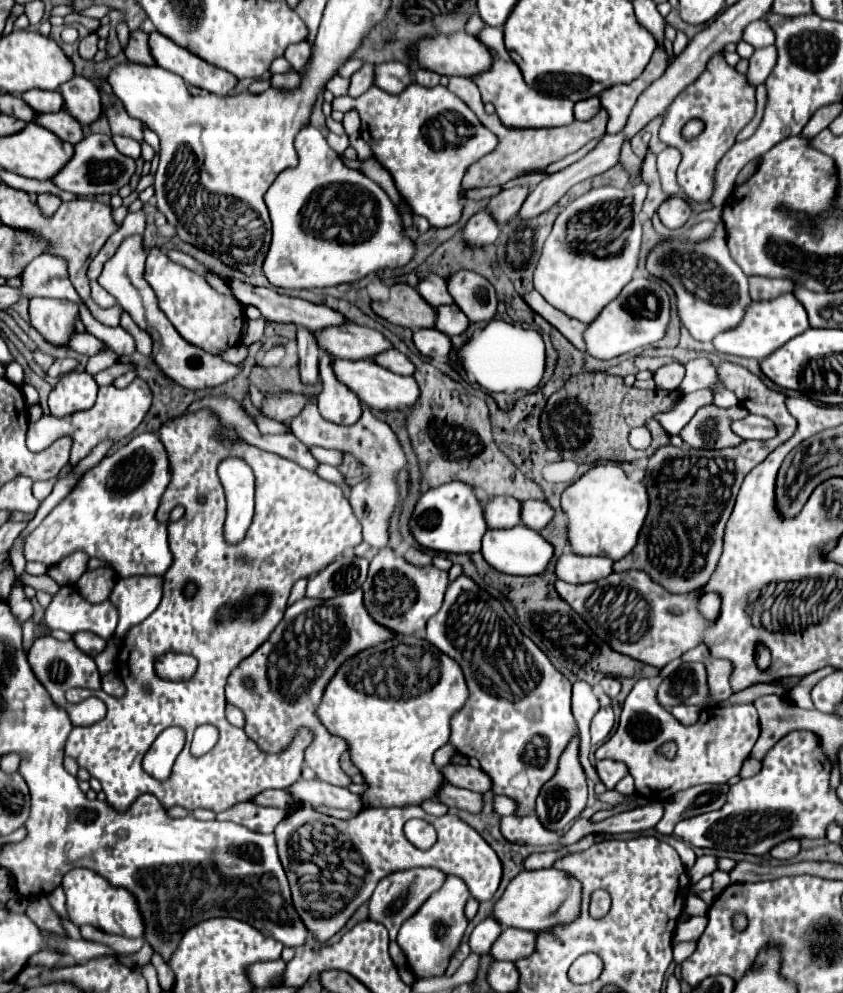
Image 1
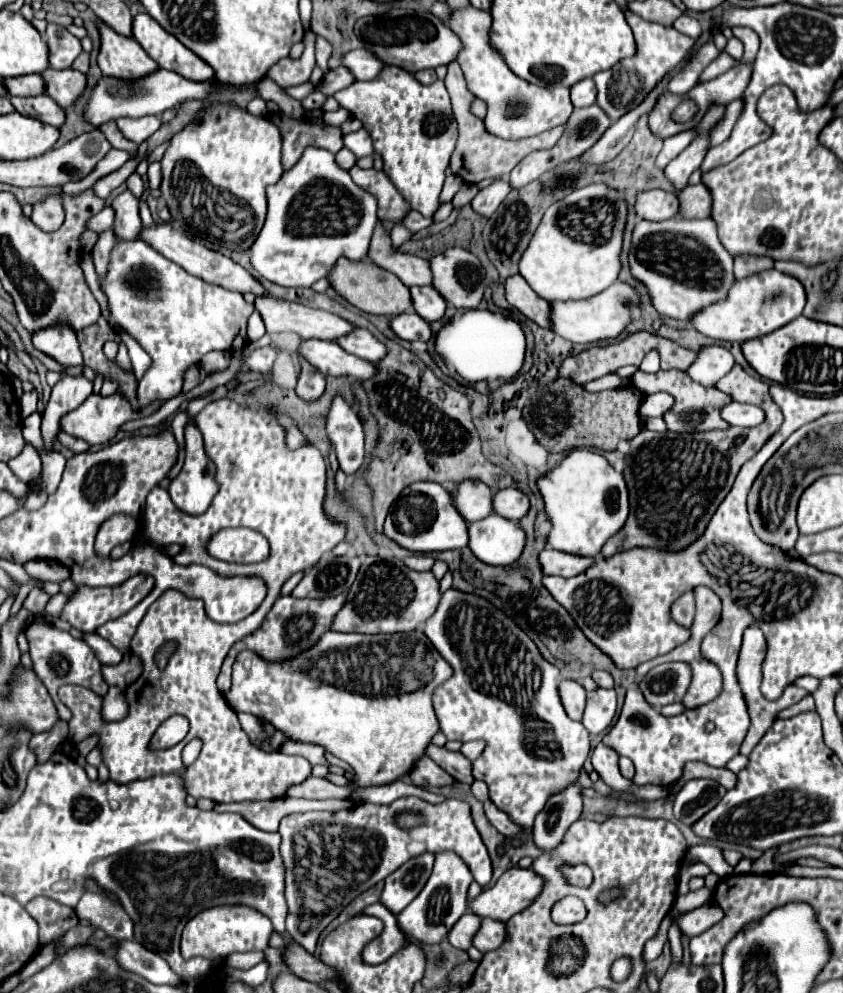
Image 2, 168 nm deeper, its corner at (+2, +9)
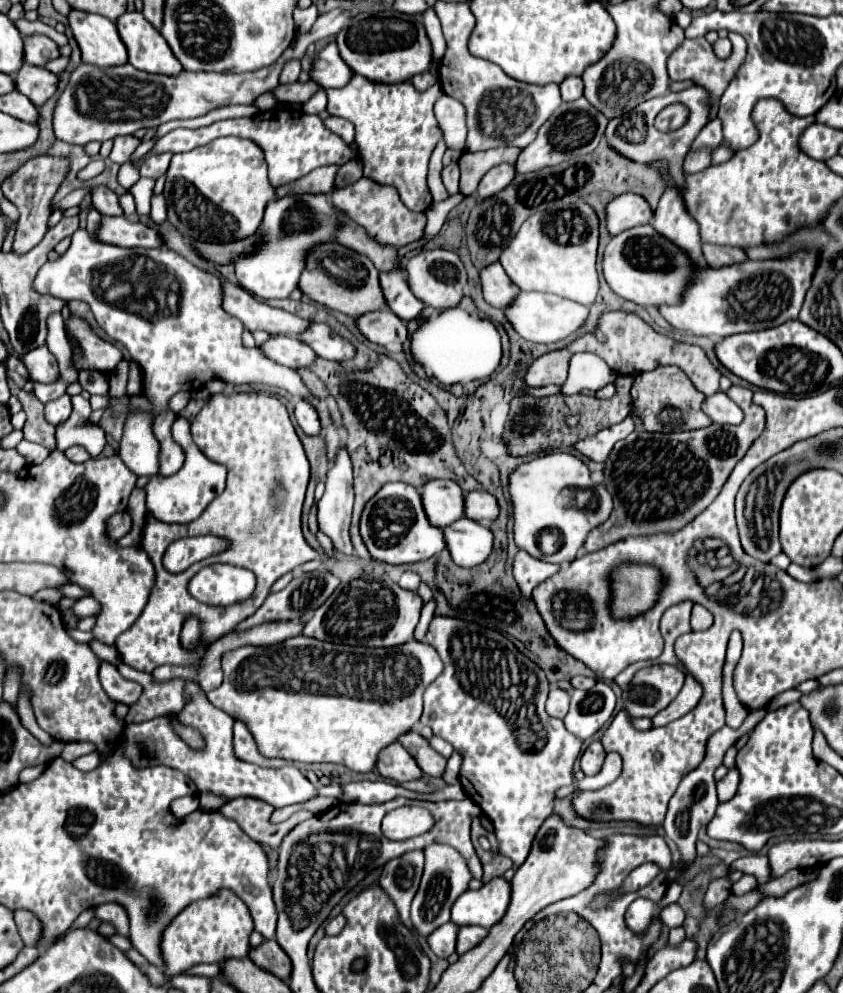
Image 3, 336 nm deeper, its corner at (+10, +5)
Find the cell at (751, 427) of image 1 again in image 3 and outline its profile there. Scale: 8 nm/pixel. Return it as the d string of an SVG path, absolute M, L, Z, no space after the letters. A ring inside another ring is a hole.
M722 391L710 395L704 399L702 403L702 411L714 421L714 423L720 423L720 425L738 425L742 421L742 409Z

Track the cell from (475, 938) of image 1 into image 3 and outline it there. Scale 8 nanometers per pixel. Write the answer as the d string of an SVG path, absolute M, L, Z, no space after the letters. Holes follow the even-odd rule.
M444 923L442 927L438 927L436 931L432 931L426 941L428 941L428 947L432 949L432 953L436 957L450 957L454 953L454 947L456 947L456 935L458 935L458 927L454 923Z

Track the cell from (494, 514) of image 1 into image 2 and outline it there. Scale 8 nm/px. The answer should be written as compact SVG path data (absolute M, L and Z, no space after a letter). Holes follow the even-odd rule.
M464 481L458 487L458 493L454 491L454 503L456 509L460 511L460 515L464 515L464 519L468 523L480 521L488 515L492 515L492 495L494 491L480 483L480 481Z

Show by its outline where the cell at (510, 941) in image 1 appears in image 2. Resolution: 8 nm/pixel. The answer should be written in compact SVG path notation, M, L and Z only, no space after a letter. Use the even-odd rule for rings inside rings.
M482 919L482 925L474 935L474 947L482 953L488 953L500 947L500 943L504 943L504 923Z

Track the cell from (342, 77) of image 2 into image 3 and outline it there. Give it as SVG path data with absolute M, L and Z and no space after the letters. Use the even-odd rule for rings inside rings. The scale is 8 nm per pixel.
M314 81L308 83L292 83L292 85L278 85L274 89L274 97L278 103L306 103L314 91L318 91L320 87Z

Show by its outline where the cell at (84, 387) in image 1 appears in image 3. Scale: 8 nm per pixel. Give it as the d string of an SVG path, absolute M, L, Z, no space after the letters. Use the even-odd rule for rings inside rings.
M62 395L60 399L50 401L46 405L46 421L52 423L52 425L60 425L60 423L64 423L70 417L70 411L72 411L70 397L68 395Z

